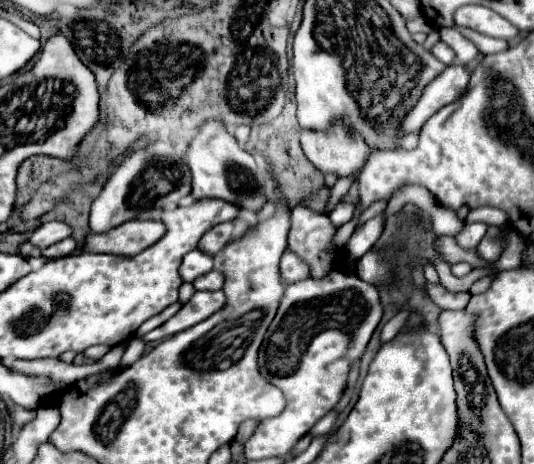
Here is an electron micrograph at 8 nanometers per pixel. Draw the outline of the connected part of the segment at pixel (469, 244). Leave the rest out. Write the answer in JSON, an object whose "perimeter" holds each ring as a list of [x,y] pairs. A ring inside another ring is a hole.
{"perimeter":[[[472,222],[472,224],[464,224],[464,228],[454,236],[456,244],[464,250],[472,250],[478,246],[478,242],[484,238],[488,226],[484,222]]]}

